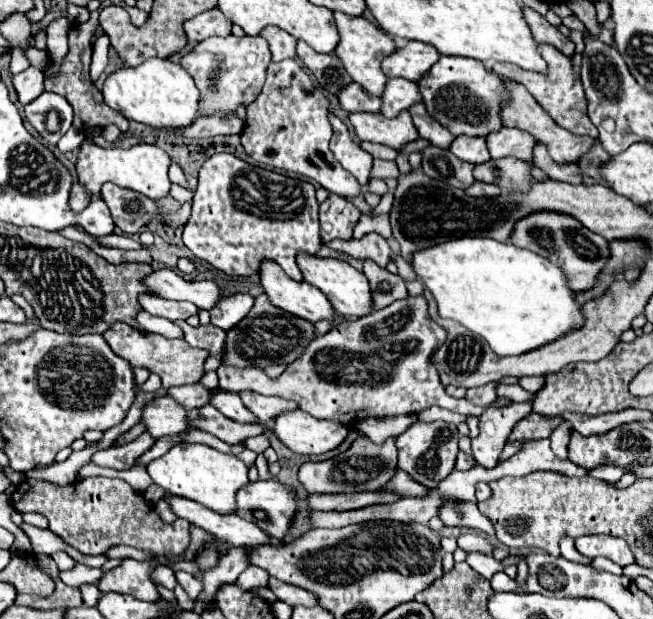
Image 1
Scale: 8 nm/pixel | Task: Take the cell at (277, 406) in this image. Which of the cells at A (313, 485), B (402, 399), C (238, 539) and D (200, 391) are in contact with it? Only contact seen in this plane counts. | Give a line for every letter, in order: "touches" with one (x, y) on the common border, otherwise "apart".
A: apart
B: touches (272, 395)
C: apart
D: apart

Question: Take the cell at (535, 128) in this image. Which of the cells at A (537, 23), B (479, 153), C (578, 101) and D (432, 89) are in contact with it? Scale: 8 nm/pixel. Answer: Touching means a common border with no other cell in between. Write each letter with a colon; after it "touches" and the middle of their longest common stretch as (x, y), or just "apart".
A: apart
B: apart
C: touches (547, 112)
D: touches (506, 104)

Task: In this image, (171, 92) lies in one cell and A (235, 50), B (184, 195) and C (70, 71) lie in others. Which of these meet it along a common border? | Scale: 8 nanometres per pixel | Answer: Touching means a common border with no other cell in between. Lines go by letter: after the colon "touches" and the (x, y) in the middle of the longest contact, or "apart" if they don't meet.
A: touches (195, 85)
B: apart
C: touches (111, 107)

